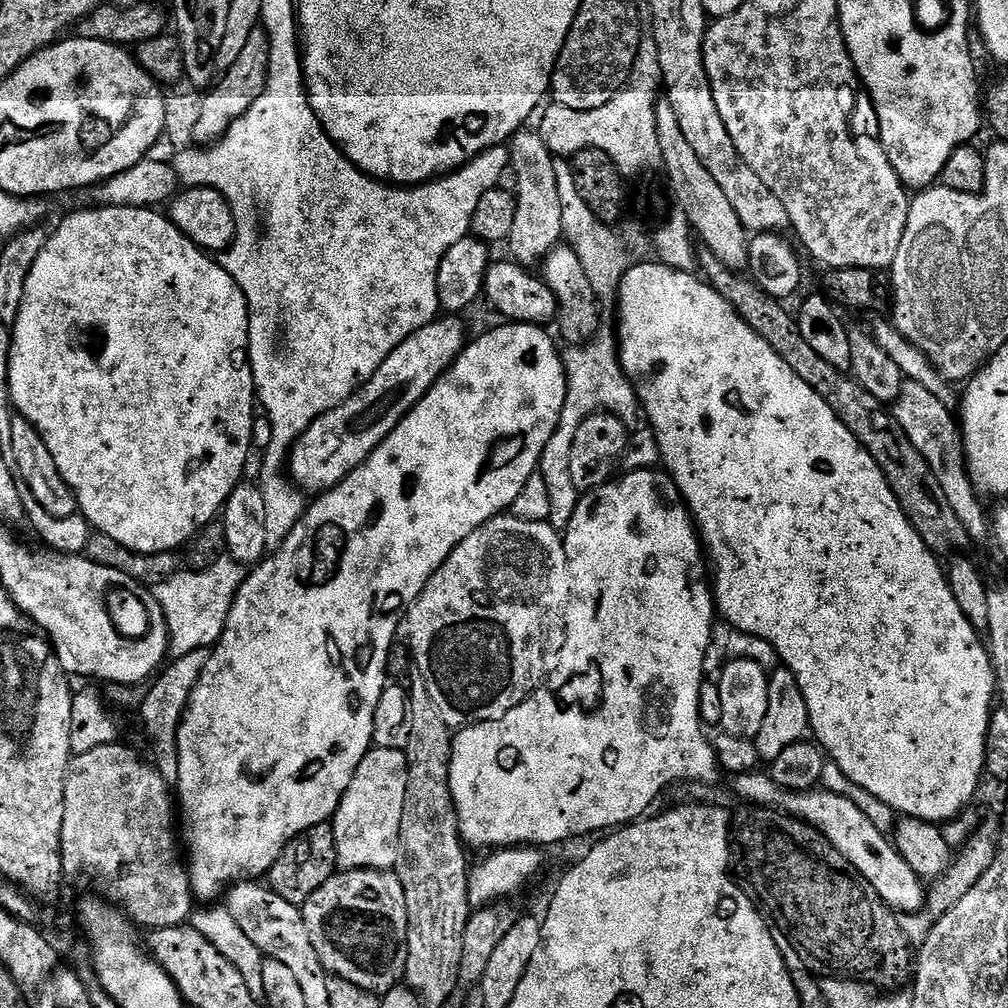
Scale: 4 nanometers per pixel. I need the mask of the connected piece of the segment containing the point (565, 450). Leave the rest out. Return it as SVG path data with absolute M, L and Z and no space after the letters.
M601 326L594 334L594 338L587 344L578 344L568 346L563 349L564 357L564 373L568 381L566 382L566 402L562 406L562 414L558 418L558 426L554 430L554 434L550 434L550 442L546 442L546 446L540 455L539 475L545 479L546 490L549 491L550 497L550 518L547 523L556 531L565 531L573 517L574 510L577 508L577 502L580 493L574 486L574 480L571 477L570 466L570 450L574 446L574 434L578 434L578 426L582 426L582 422L586 422L590 417L597 414L607 414L616 416L622 420L625 425L634 426L638 418L640 419L640 400L636 397L634 386L630 382L630 378L624 373L624 368L620 365L620 353L618 351L618 336L615 331L612 332L608 326Z

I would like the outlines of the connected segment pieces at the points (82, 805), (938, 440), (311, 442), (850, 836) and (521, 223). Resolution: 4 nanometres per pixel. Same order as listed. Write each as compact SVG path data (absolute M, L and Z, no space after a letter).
M122 742L108 745L89 747L88 752L73 755L72 762L68 766L66 774L66 790L64 791L64 817L62 818L62 838L60 839L60 853L64 863L65 877L80 876L85 872L90 879L96 880L101 888L99 891L111 903L119 906L129 920L135 922L141 929L155 930L157 928L179 928L191 917L194 911L194 897L192 895L192 879L188 877L188 870L183 859L176 860L176 840L178 844L178 832L172 829L172 808L174 812L174 792L163 781L162 774L151 763L144 761L138 753L127 748Z
M907 380L892 406L892 413L914 448L925 458L934 478L938 478L938 486L942 486L943 492L946 493L946 502L950 502L954 514L958 514L958 522L966 526L969 541L987 541L990 536L990 516L987 511L984 513L984 508L980 505L982 498L972 484L972 479L968 477L963 435L953 411L951 414L948 407L950 406L945 401L932 394L921 383Z
M437 318L432 323L422 326L422 330L410 334L410 338L406 338L406 342L402 342L393 350L390 358L386 358L382 366L378 366L375 374L358 391L353 392L350 399L343 400L334 410L319 416L299 436L288 453L286 472L291 483L295 484L301 493L323 494L337 488L395 430L398 422L402 422L402 418L410 409L436 385L442 373L459 358L466 343L464 324L460 320L463 319Z
M764 770L743 772L741 776L735 777L734 783L736 792L744 799L741 801L745 805L774 808L783 815L805 820L819 830L820 835L835 846L838 854L844 855L852 867L858 870L858 874L862 874L862 878L866 878L866 882L874 886L874 890L889 908L900 914L915 914L925 907L926 888L920 877L900 857L895 843L887 835L880 833L849 797L840 797L825 790L792 792L772 780L771 775Z
M521 130L510 141L510 164L518 174L518 188L514 193L516 209L514 210L514 230L510 230L506 247L512 251L511 259L525 268L539 265L561 243L564 234L562 222L562 202L558 199L558 178L554 174L554 157L552 151L542 142L539 131Z

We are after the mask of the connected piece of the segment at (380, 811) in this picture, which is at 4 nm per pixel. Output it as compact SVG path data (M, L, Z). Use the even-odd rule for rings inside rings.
M373 746L350 778L350 786L331 821L340 870L384 868L400 855L402 814L406 810L408 754L398 748Z

